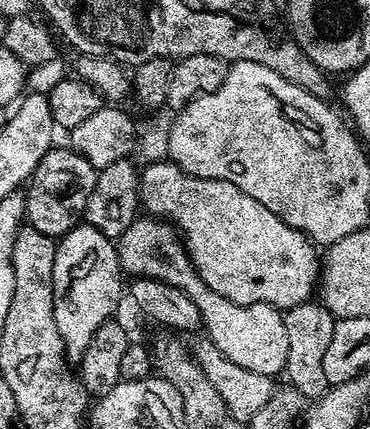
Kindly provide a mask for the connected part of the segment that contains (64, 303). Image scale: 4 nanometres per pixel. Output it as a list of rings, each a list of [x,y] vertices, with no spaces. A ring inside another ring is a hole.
[[[81,222],[59,237],[54,254],[54,322],[62,334],[64,354],[69,361],[79,362],[86,354],[86,346],[94,330],[102,322],[113,319],[116,303],[120,300],[120,254],[117,245],[94,226]]]

